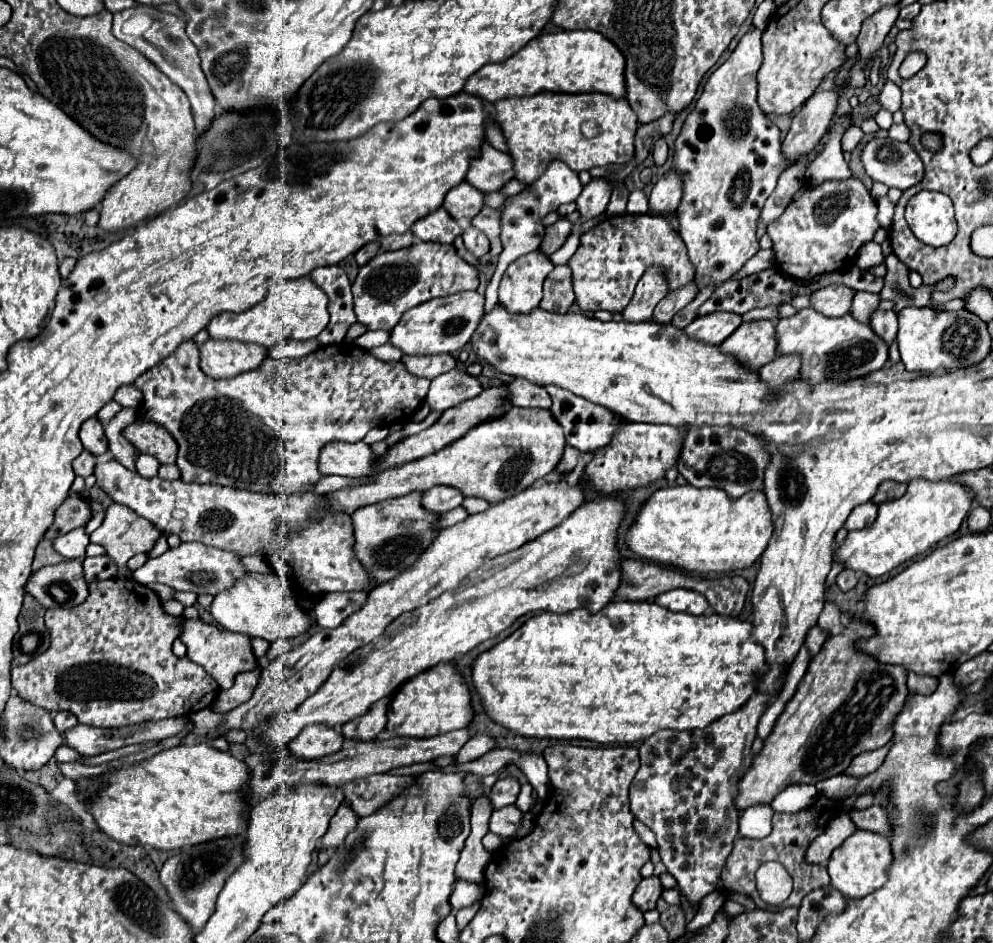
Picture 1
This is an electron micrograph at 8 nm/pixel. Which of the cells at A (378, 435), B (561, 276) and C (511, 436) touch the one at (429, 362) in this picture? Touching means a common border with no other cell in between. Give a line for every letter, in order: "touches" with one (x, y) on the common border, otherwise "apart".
A: apart
B: apart
C: apart

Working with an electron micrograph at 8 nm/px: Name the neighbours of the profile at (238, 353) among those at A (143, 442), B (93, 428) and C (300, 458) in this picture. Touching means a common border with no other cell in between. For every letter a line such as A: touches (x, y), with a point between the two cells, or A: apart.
A: apart
B: apart
C: touches (225, 377)

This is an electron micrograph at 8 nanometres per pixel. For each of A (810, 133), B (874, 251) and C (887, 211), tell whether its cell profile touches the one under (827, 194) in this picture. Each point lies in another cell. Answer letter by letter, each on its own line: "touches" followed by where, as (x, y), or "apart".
A: apart
B: touches (860, 248)
C: touches (876, 215)

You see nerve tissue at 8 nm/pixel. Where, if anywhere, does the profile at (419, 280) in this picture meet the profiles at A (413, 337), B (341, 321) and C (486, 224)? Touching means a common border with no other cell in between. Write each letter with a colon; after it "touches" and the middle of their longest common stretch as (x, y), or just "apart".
A: touches (430, 300)
B: touches (352, 302)
C: apart

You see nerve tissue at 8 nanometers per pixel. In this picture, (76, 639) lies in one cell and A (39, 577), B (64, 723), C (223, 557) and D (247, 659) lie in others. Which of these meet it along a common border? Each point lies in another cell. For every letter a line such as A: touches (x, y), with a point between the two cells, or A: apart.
A: touches (74, 604)
B: touches (69, 712)
C: touches (139, 582)
D: touches (206, 671)

